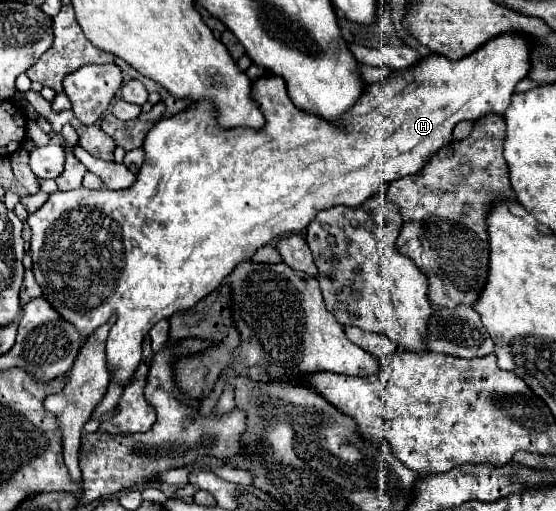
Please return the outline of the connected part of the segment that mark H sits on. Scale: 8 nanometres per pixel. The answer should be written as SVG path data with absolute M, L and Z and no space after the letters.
M503 35L499 39L491 39L491 43L485 43L485 47L481 47L479 51L475 51L475 55L467 55L467 59L459 59L459 61L451 61L451 59L443 59L441 55L429 55L425 57L421 63L417 63L415 67L407 69L407 71L393 71L393 75L381 83L369 83L367 91L363 91L363 99L359 99L359 103L355 103L355 107L351 109L351 131L339 131L339 127L331 127L331 123L327 123L325 119L319 119L317 115L307 115L303 111L299 111L285 89L283 79L279 77L261 77L253 83L253 99L257 101L259 109L263 111L267 123L263 127L263 131L251 131L251 129L219 129L215 125L215 117L213 111L209 107L207 101L203 103L195 103L195 107L189 107L169 119L161 119L145 137L143 149L145 149L145 161L139 169L137 181L135 185L131 185L129 189L121 189L121 191L109 191L109 189L99 189L99 191L91 191L91 189L75 189L75 191L57 191L49 197L49 201L35 213L29 215L27 223L31 227L31 257L33 257L33 275L37 279L37 283L43 289L43 297L51 303L51 307L65 319L69 321L81 335L81 339L85 341L97 327L105 325L113 315L117 315L117 321L113 323L113 327L109 329L109 339L107 339L107 369L111 373L111 381L115 385L127 387L133 373L137 371L139 363L141 363L141 343L143 337L149 333L149 329L161 321L171 317L177 311L185 311L189 307L193 307L199 299L203 299L205 295L209 295L211 291L219 289L225 281L225 277L243 261L249 261L253 257L253 253L267 245L271 239L283 235L283 233L301 233L311 219L317 215L317 211L321 209L331 209L335 205L345 205L345 207L359 207L363 205L369 197L377 195L381 191L383 185L389 185L397 179L409 177L409 175L419 175L421 169L427 165L427 161L435 155L435 151L439 151L439 147L445 147L451 141L451 131L459 121L475 121L483 115L489 113L505 113L505 109L511 103L511 95L515 85L527 77L527 39L523 39L523 35Z

